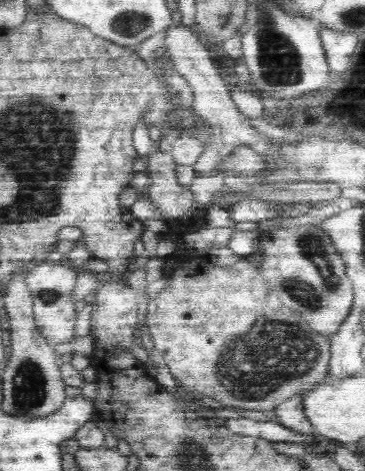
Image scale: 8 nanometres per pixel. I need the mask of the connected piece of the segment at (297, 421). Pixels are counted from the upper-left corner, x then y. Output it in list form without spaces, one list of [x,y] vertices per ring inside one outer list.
[[[313,383],[311,387],[303,387],[299,391],[289,395],[285,401],[282,401],[277,407],[277,422],[283,426],[291,427],[293,430],[303,432],[305,434],[315,434],[315,426],[311,424],[311,420],[307,417],[304,401],[306,395],[319,383]]]

